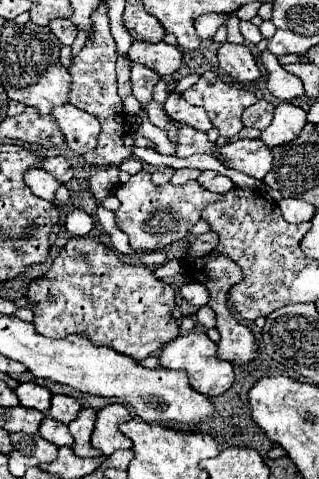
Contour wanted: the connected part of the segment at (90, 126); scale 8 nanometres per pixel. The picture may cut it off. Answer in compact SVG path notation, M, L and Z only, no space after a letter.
M63 104L63 106L53 108L51 116L55 118L57 126L61 128L67 146L75 154L85 154L91 148L95 148L101 126L93 114L79 110L73 104Z

